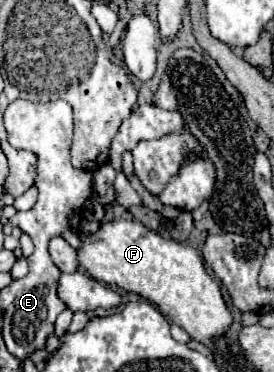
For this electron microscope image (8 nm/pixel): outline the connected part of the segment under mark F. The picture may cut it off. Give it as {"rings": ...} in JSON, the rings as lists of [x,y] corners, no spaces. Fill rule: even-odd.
{"rings":[[[136,220],[102,222],[92,234],[80,232],[78,264],[98,282],[118,286],[150,300],[172,324],[184,328],[198,342],[224,334],[232,324],[232,314],[222,298],[216,278],[212,278],[198,252],[186,244],[166,240]]]}

